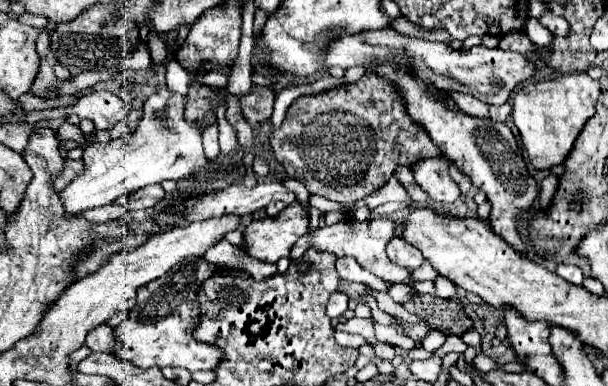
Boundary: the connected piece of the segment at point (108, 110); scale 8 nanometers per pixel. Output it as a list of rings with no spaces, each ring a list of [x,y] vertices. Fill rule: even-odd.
[[[92,92],[80,98],[73,106],[27,112],[23,122],[35,124],[43,119],[67,118],[73,114],[80,118],[90,118],[96,124],[96,130],[110,132],[116,122],[126,118],[128,108],[116,94]]]

